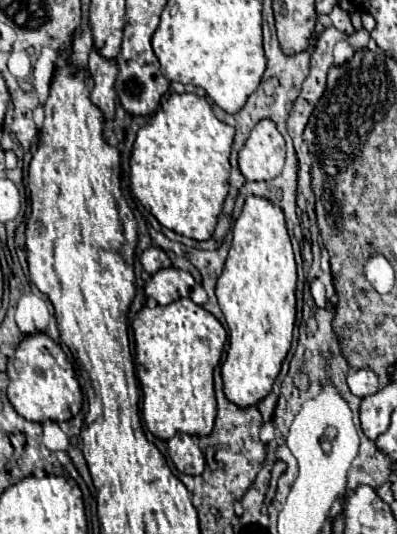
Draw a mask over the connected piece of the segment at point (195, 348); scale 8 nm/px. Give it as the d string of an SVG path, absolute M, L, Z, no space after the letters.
M189 297L165 307L143 307L133 323L135 369L143 391L143 419L159 439L171 439L177 431L209 435L217 417L213 371L219 365L227 333L215 315Z

